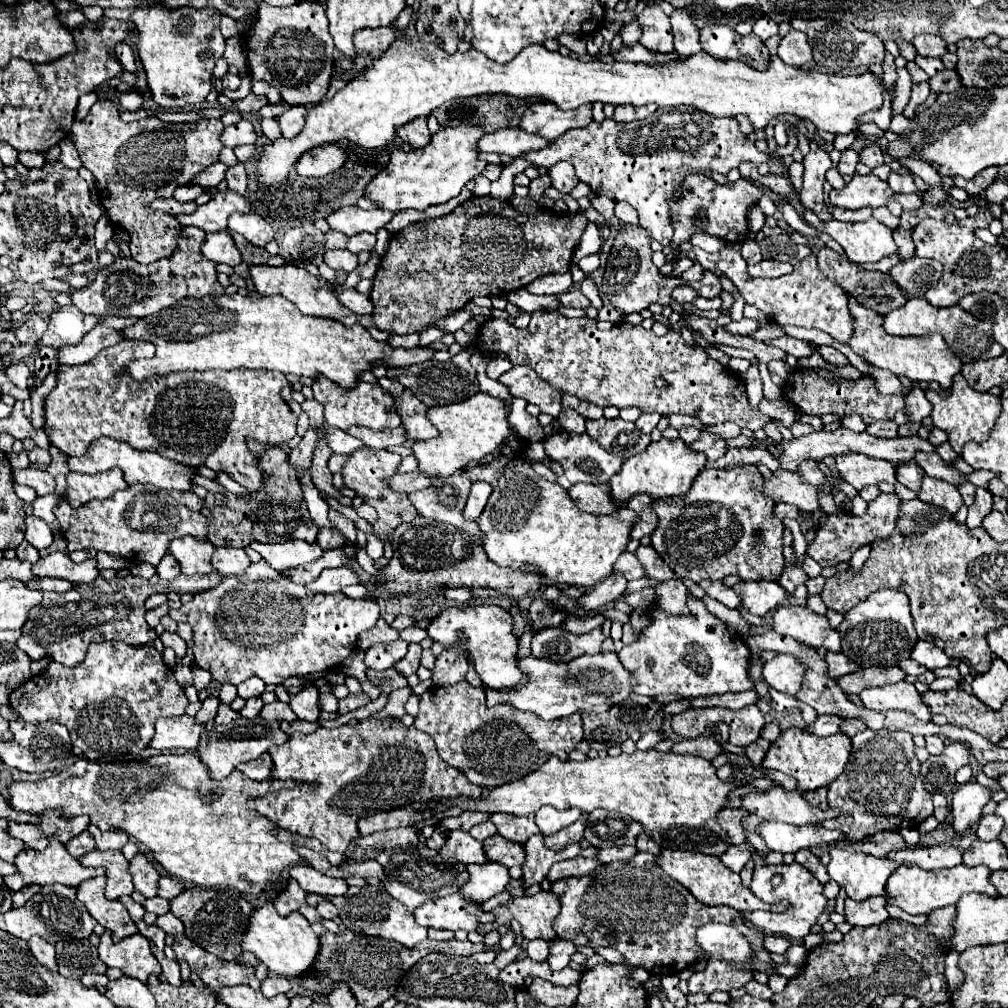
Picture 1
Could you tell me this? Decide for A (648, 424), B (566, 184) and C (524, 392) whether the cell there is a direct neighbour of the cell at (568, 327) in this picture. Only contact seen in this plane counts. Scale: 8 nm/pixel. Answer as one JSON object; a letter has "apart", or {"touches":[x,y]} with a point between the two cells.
{"A":{"touches":[652,412]},"B":"apart","C":{"touches":[540,376]}}

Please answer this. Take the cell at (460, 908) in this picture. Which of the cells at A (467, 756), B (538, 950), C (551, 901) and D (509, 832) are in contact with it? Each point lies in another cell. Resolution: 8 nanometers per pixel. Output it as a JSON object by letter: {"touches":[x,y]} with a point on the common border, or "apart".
{"A":"apart","B":"apart","C":{"touches":[493,920]},"D":"apart"}

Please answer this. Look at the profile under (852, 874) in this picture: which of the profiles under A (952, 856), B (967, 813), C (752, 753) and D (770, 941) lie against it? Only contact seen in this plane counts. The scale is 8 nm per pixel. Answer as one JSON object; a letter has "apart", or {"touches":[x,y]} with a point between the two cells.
{"A":{"touches":[893,860]},"B":"apart","C":"apart","D":"apart"}

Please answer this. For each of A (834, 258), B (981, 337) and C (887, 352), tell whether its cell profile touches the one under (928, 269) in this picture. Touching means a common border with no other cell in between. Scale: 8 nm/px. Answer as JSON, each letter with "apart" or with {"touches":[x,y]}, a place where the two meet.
{"A":{"touches":[897,285]},"B":{"touches":[915,296]},"C":"apart"}

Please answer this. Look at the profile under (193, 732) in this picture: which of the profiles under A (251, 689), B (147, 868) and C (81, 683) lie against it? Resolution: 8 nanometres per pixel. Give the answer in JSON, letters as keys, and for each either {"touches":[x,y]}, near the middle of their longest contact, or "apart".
{"A":"apart","B":"apart","C":{"touches":[157,720]}}

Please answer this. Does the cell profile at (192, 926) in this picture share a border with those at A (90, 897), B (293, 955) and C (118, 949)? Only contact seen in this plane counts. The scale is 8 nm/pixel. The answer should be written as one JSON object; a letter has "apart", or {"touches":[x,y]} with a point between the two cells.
{"A":"apart","B":{"touches":[244,930]},"C":"apart"}

